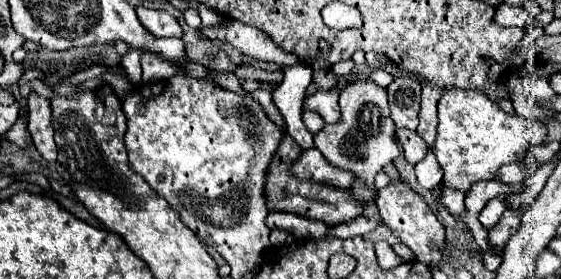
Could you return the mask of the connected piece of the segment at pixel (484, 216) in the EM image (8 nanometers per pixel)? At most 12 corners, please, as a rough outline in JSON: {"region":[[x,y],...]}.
{"region":[[505,195],[493,197],[479,213],[485,231],[499,223]]}

